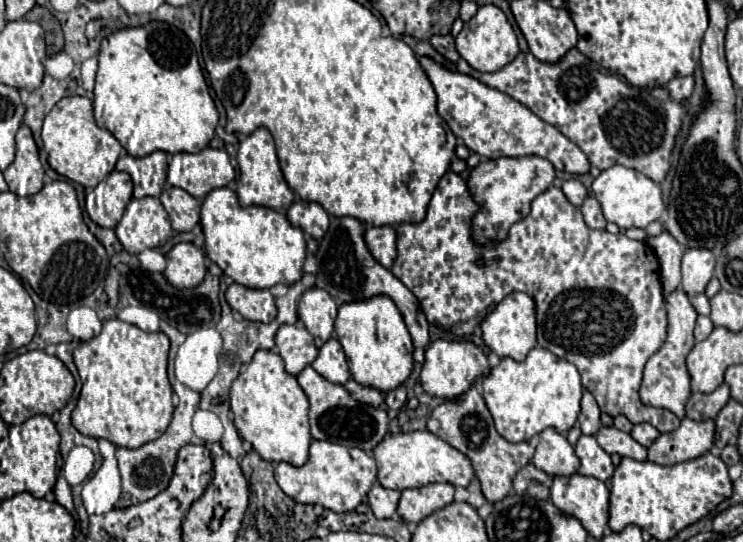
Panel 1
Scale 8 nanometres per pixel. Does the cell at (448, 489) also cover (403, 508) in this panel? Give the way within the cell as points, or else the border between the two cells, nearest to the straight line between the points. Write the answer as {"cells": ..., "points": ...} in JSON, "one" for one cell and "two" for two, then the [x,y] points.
{"cells":"one","points":[[440,489],[416,511]]}

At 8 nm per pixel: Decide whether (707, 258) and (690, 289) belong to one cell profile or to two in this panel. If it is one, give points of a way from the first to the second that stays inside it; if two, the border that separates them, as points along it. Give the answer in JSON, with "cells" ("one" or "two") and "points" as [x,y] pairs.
{"cells":"one","points":[[696,271]]}

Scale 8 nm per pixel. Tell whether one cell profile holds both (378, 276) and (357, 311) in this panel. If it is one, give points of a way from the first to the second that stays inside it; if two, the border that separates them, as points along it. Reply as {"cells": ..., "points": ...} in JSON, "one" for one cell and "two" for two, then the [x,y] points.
{"cells":"two","points":[[339,306],[352,302],[368,301],[376,296],[389,296],[392,302],[396,304],[400,314],[402,314],[415,348]]}

